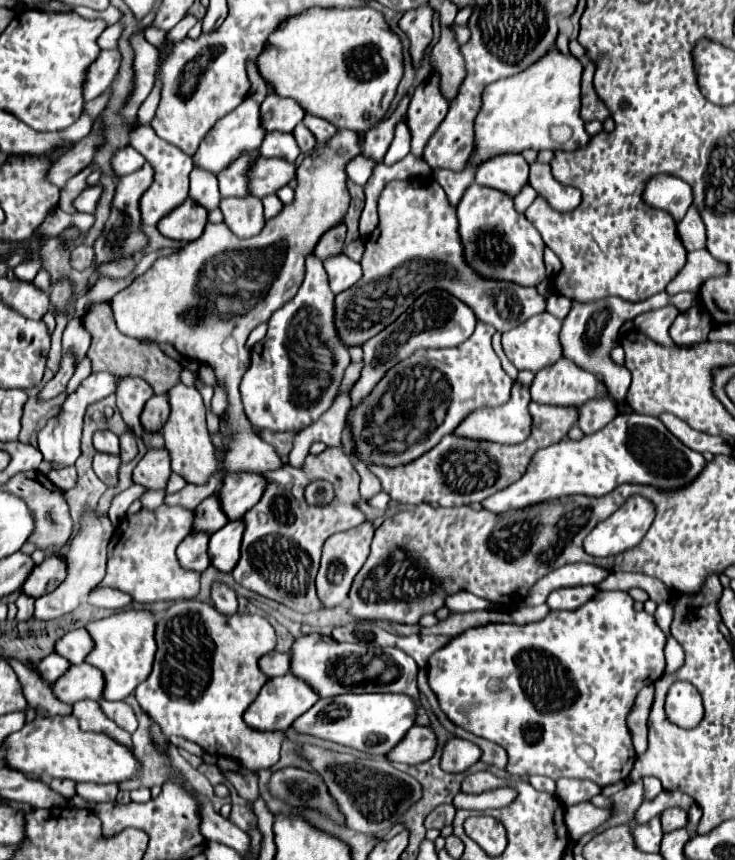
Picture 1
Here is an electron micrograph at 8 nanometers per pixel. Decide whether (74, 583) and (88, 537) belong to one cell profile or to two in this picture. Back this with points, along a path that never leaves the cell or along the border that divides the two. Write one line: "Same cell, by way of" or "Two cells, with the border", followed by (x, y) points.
Same cell, by way of (80, 560)

